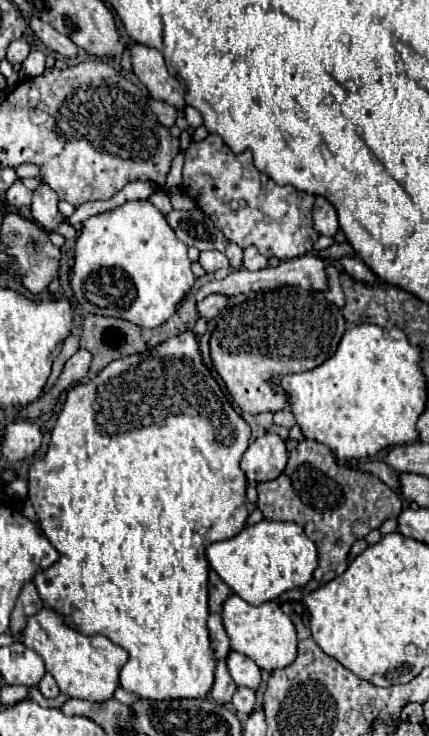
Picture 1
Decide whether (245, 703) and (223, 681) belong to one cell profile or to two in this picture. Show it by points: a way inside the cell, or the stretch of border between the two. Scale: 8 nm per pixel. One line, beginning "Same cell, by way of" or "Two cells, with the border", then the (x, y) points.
Two cells, with the border (229, 706), (233, 694), (235, 693), (235, 690), (237, 690), (238, 687)

